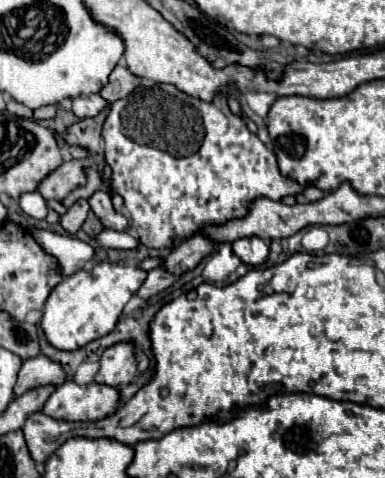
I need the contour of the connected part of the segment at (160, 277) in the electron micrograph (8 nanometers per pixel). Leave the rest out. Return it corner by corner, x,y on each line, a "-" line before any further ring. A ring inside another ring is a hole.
153,268
149,274
147,274
147,282
143,282
143,286
137,290
137,294
145,300
149,300
153,294
159,294
161,290
173,286
177,280
175,274
167,272
165,268

